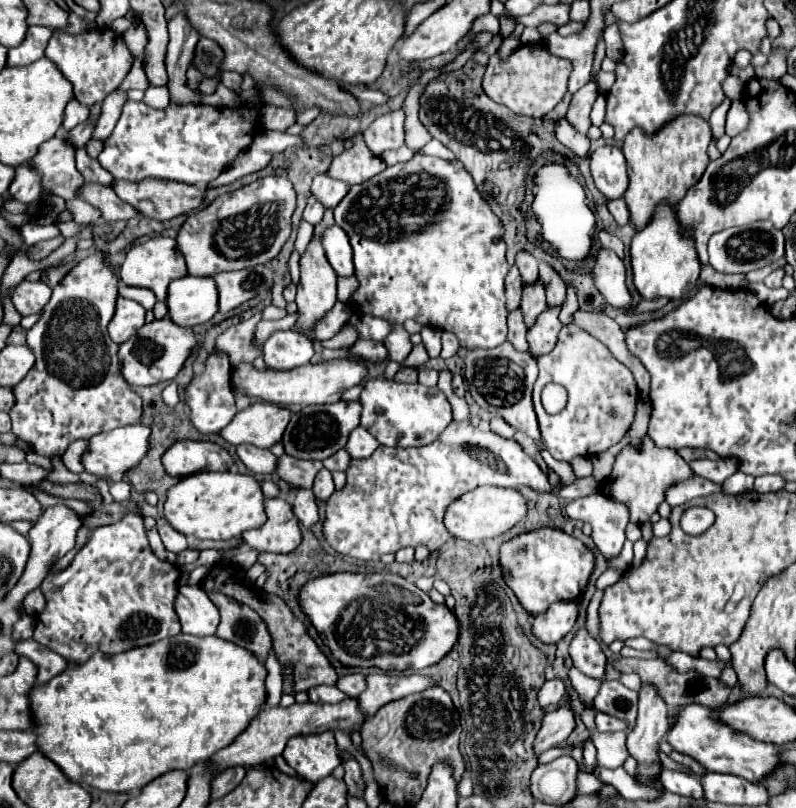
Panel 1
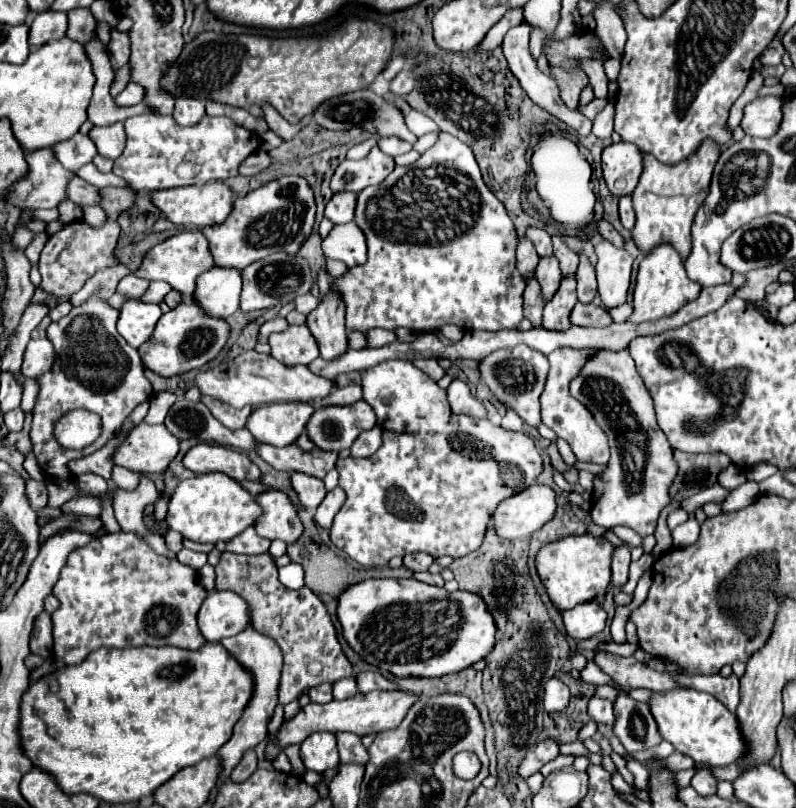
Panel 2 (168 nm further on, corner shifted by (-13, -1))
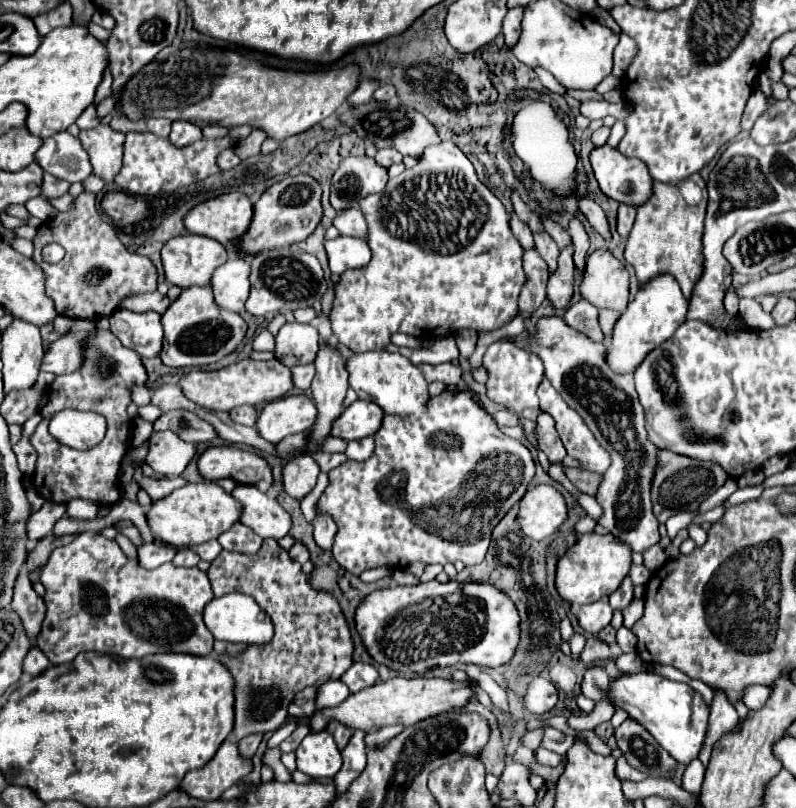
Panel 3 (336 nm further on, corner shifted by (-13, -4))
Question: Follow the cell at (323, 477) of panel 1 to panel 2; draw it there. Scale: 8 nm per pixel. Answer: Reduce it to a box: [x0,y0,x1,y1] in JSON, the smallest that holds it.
[315,487,345,529]

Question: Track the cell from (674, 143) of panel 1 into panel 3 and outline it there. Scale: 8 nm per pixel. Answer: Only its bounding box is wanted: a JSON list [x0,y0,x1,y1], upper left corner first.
[625,174,707,298]

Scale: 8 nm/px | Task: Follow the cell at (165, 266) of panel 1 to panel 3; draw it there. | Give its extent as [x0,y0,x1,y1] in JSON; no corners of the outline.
[161,234,229,288]

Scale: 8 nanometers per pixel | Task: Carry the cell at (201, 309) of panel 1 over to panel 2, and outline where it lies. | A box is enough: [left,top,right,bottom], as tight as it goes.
[195,267,241,319]

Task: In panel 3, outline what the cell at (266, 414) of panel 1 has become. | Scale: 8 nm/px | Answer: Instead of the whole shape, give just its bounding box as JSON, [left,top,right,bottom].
[257,394,315,444]

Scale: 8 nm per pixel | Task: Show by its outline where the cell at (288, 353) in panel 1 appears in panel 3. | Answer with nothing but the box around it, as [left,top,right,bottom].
[275,322,319,368]

